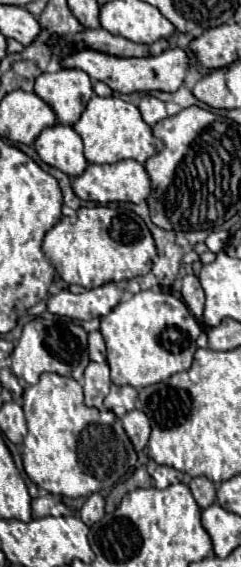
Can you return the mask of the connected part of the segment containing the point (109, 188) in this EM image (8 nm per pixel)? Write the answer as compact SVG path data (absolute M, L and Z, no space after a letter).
M124 160L124 162L114 162L114 164L88 164L86 170L72 178L72 190L78 198L82 200L92 200L92 202L142 202L150 194L150 178L144 170L142 164L136 160Z

